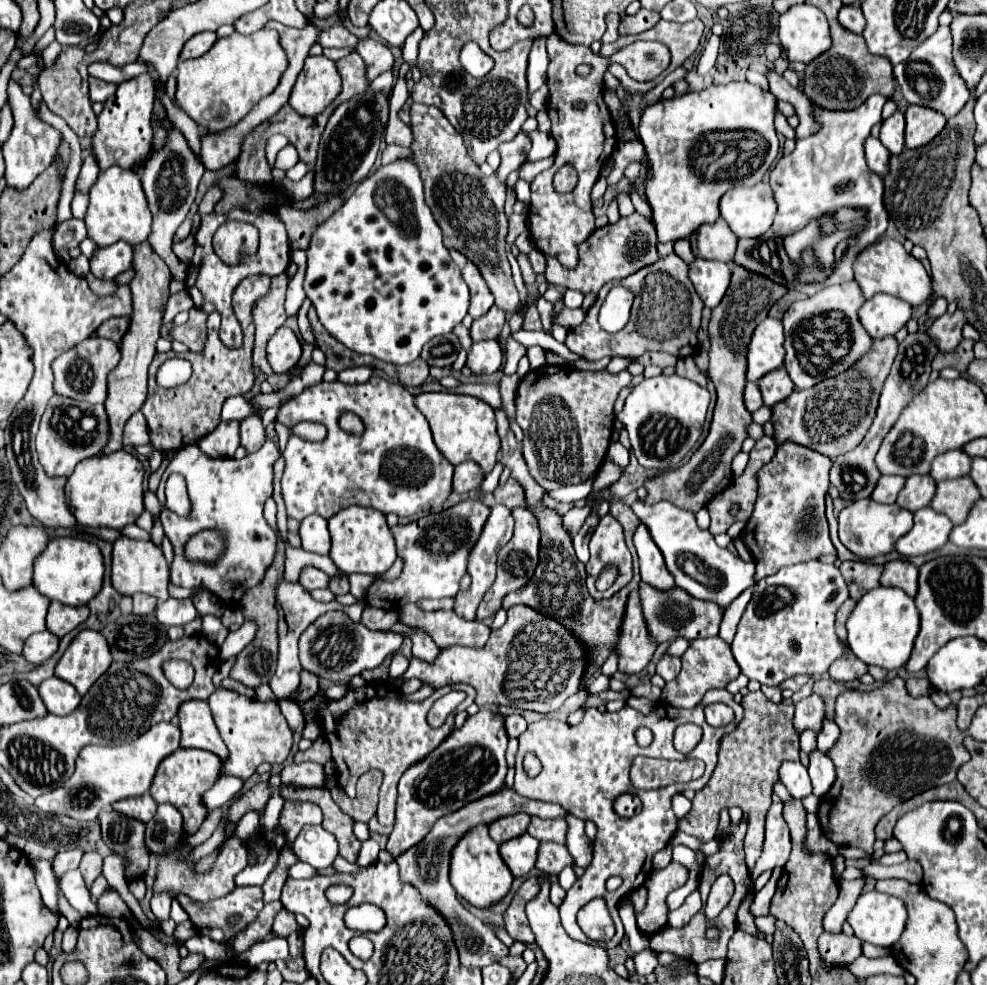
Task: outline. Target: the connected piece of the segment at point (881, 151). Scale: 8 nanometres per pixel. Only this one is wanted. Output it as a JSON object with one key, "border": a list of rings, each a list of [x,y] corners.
{"border":[[[869,136],[865,142],[865,156],[867,156],[867,166],[871,168],[871,172],[875,172],[877,176],[885,176],[885,172],[889,172],[889,150],[883,148],[883,144]]]}

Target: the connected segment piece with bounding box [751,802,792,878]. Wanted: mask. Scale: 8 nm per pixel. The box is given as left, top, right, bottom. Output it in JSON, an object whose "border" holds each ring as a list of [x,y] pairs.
{"border":[[[775,802],[767,812],[765,822],[765,842],[761,858],[757,860],[755,868],[751,870],[753,878],[763,870],[773,870],[775,866],[783,866],[791,852],[791,836],[788,825],[783,817],[783,803]]]}

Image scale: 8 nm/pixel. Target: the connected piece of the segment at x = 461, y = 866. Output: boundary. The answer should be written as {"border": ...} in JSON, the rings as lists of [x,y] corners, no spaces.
{"border":[[[477,826],[471,832],[467,832],[459,840],[459,844],[453,848],[449,876],[451,876],[451,884],[457,890],[457,894],[465,898],[469,904],[483,908],[483,910],[491,908],[503,896],[507,896],[513,884],[513,874],[509,872],[507,864],[501,860],[499,844],[493,844],[485,826]]]}

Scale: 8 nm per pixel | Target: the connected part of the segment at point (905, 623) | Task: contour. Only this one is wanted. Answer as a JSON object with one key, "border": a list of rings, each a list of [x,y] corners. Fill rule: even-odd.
{"border":[[[885,588],[867,592],[855,606],[853,614],[847,620],[847,644],[851,652],[861,658],[865,664],[875,664],[885,670],[903,668],[911,656],[917,632],[919,632],[921,616],[917,612],[915,600],[905,596],[901,588]]]}

